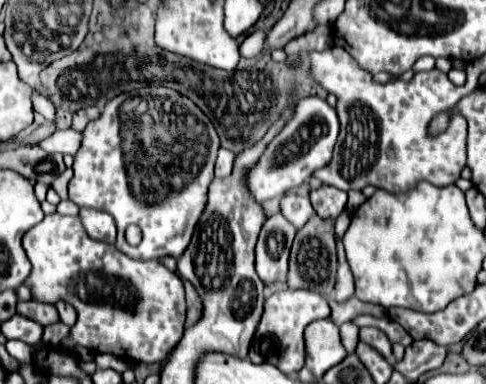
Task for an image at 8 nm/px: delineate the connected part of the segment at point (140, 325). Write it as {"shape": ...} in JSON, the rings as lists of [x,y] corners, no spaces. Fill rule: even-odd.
{"shape":[[[59,213],[45,215],[41,223],[27,231],[23,237],[23,249],[27,251],[27,257],[33,265],[27,281],[23,281],[23,285],[31,289],[31,297],[35,301],[51,305],[55,305],[57,301],[65,301],[77,311],[77,323],[71,331],[71,337],[65,339],[61,345],[69,349],[81,345],[99,353],[127,357],[137,363],[161,363],[167,353],[171,353],[171,349],[181,341],[185,321],[183,281],[177,273],[165,269],[157,259],[131,259],[119,249],[115,249],[115,245],[91,239],[83,229],[79,217],[63,217]],[[57,237],[71,237],[73,241],[63,243]]]}

